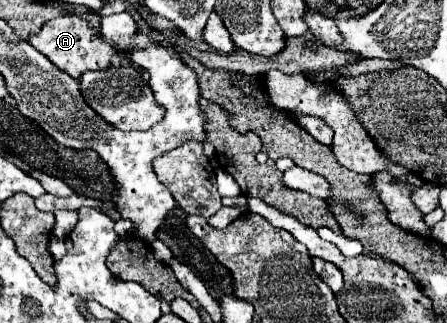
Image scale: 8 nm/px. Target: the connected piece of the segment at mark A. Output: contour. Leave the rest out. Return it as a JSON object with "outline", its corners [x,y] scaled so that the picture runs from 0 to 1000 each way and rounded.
{"outline":[[[134,50],[121,62],[98,68],[85,105],[63,111],[63,136],[72,136],[85,161],[94,161],[116,198],[125,198],[134,217],[152,223],[161,241],[179,241],[197,217],[233,217],[251,204],[251,180],[264,167],[260,149],[219,111],[210,111],[201,74],[183,56],[166,50]]]}

